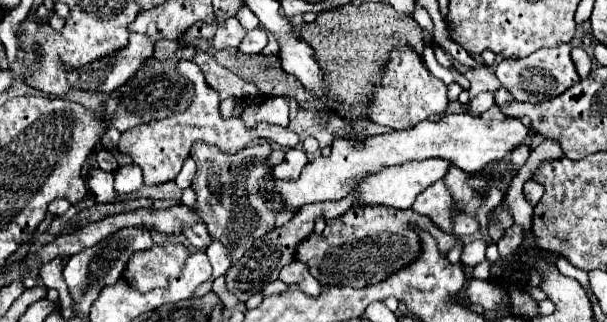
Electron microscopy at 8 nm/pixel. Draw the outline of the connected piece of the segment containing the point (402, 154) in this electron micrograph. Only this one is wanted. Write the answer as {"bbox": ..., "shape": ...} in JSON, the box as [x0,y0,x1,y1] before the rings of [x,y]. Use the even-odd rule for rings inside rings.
{"bbox":[267,113,535,209],"shape":[[[463,113],[463,115],[447,115],[437,123],[421,121],[415,129],[407,129],[403,133],[391,131],[383,135],[369,135],[365,137],[365,141],[335,139],[331,145],[331,155],[329,157],[321,155],[317,159],[311,159],[307,163],[307,169],[303,169],[299,181],[275,179],[275,185],[267,185],[267,193],[273,191],[279,193],[285,201],[285,207],[293,209],[299,209],[305,203],[339,201],[347,195],[347,189],[351,189],[351,185],[355,185],[355,181],[359,181],[359,177],[365,177],[367,173],[375,173],[391,165],[403,165],[407,161],[425,161],[425,159],[445,159],[453,161],[455,165],[471,173],[481,173],[491,161],[503,159],[533,133],[535,131],[531,127],[523,125],[523,121],[515,117],[505,117],[501,121],[497,119],[487,121]]]}

